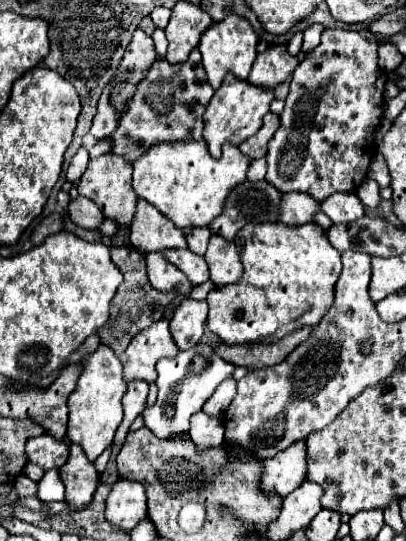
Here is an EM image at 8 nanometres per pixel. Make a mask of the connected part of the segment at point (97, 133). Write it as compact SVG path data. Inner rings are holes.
M112 83L106 85L104 95L100 97L100 103L98 103L98 113L96 113L96 117L92 121L92 127L88 131L98 141L108 137L108 135L112 135L116 131L116 125L118 125L116 113L114 113L114 105L110 103L110 89L112 89Z

